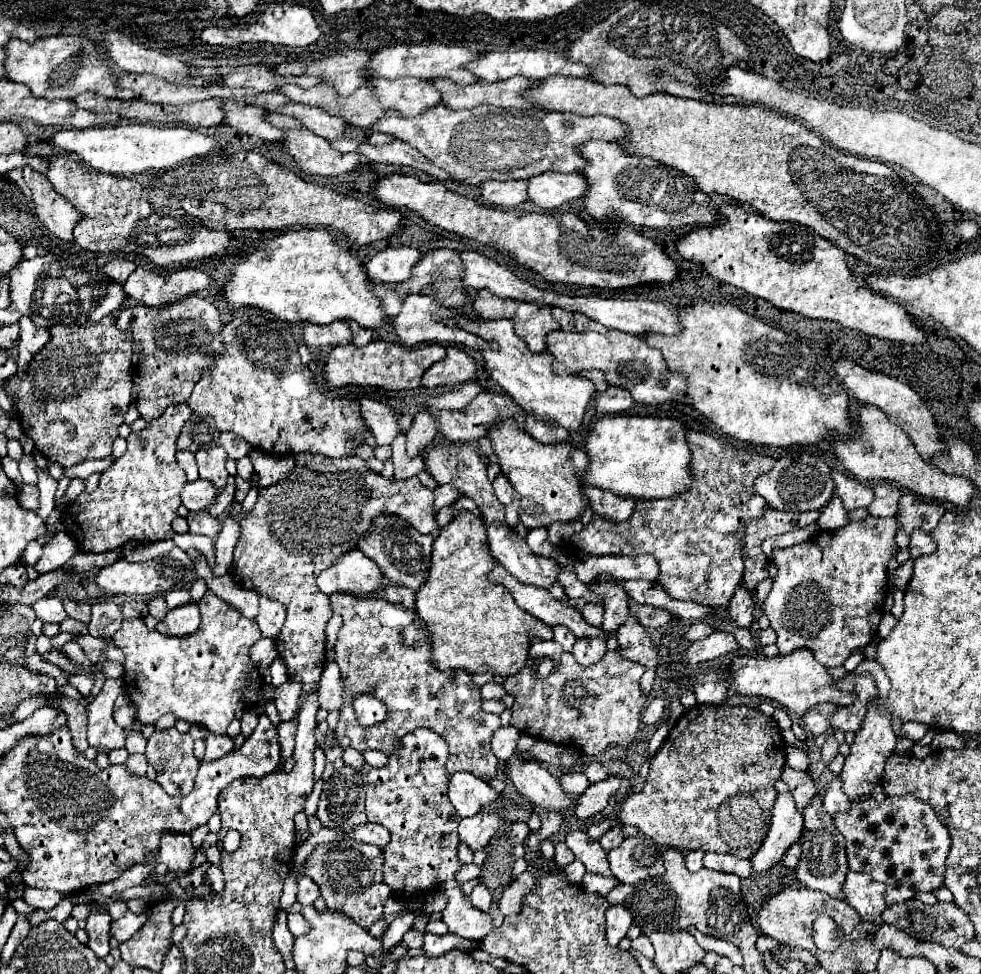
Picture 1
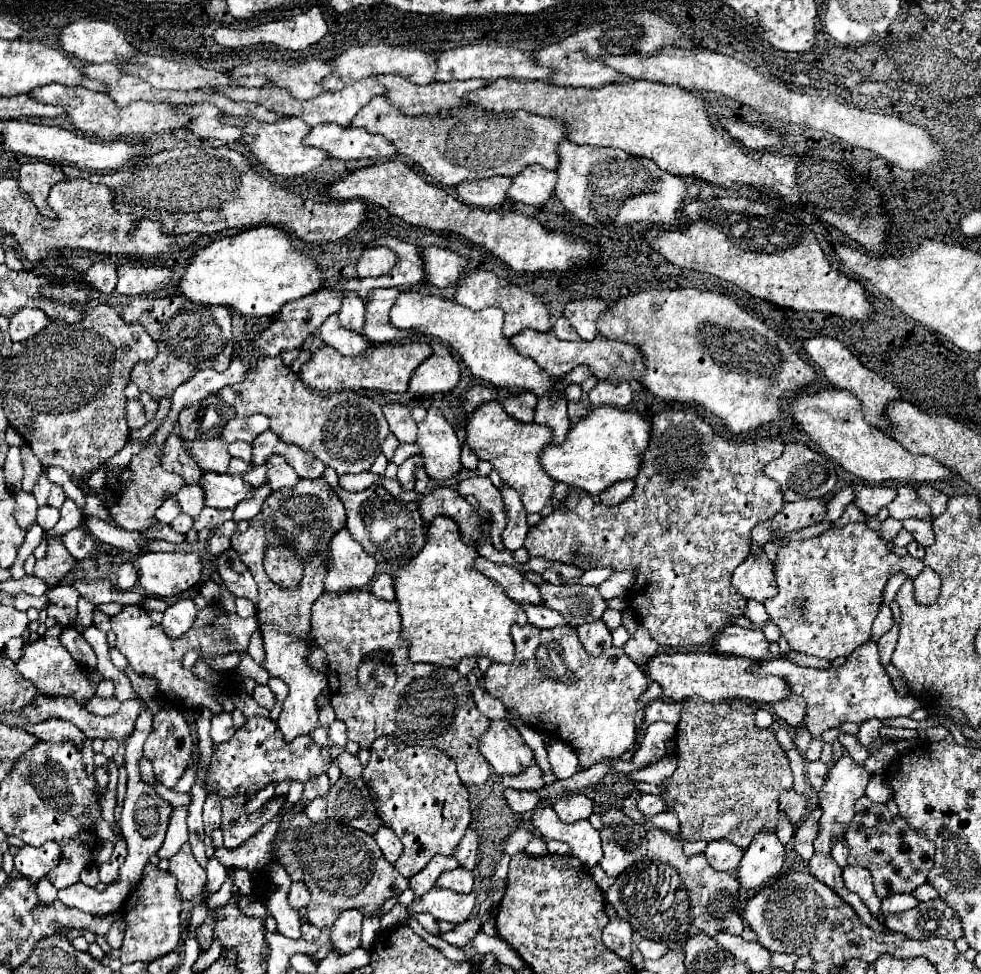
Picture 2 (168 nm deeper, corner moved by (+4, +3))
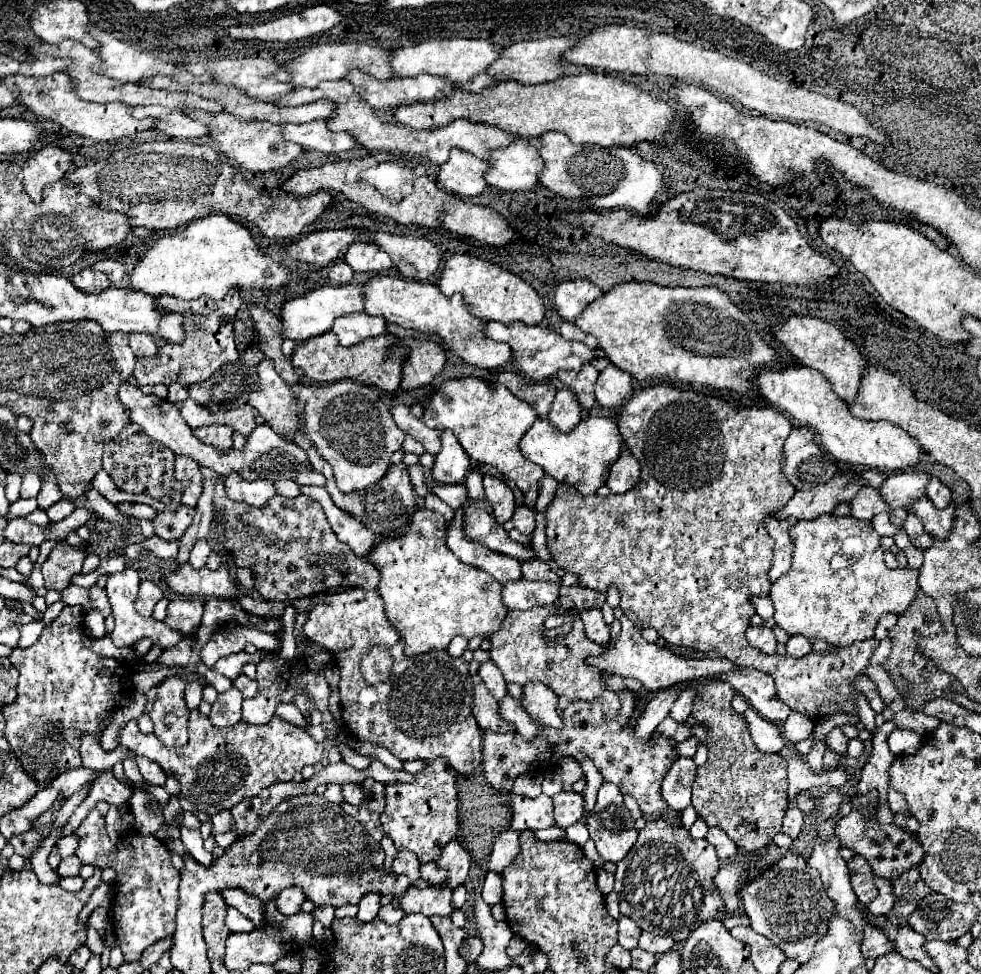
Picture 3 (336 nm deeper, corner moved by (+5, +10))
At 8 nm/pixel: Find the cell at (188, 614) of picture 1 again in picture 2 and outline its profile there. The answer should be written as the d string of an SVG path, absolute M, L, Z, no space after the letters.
M177 599L165 613L161 627L169 637L181 637L193 625L197 617L197 605L191 599Z

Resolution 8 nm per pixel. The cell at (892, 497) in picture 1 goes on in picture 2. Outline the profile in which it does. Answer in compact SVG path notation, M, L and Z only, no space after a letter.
M897 487L897 497L887 505L887 511L895 519L907 519L907 517L917 517L917 519L931 519L927 505L919 503L915 489L913 487Z

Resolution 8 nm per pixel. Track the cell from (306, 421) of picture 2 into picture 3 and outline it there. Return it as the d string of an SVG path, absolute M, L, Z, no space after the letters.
M268 358L258 364L258 382L260 386L250 392L248 404L288 440L294 438L296 426L304 420L304 432L312 438L318 454L332 464L334 478L342 492L378 484L390 466L390 456L402 448L406 434L396 426L390 408L380 400L378 390L372 386L354 380L342 380L328 386L288 386Z

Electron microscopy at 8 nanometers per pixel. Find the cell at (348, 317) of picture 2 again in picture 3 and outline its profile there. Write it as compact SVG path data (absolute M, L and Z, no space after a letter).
M340 260L340 262L336 262L332 268L330 268L330 274L328 274L328 278L330 278L330 282L332 284L338 284L338 286L342 286L342 284L348 284L350 280L352 280L352 268L348 266L348 262L346 260Z

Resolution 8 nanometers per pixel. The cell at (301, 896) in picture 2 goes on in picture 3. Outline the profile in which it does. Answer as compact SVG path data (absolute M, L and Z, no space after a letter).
M286 888L286 890L282 890L280 894L278 894L278 898L276 898L276 908L278 908L278 912L280 914L284 914L284 916L292 916L292 914L296 914L298 910L300 910L300 906L304 904L304 900L306 900L306 896L304 896L304 892L302 892L302 888Z

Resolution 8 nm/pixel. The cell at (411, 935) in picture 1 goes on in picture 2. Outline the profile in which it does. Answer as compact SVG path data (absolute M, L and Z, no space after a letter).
M419 913L419 915L417 915L417 921L419 921L419 925L421 925L425 931L429 931L429 933L433 933L433 935L439 935L439 933L441 933L439 927L437 927L437 921L435 921L431 915Z

